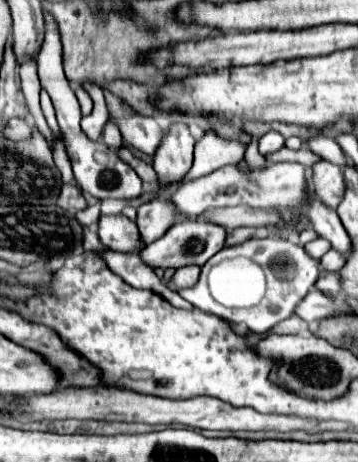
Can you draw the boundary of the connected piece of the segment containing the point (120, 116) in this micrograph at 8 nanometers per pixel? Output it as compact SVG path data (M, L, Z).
M105 93L105 99L107 99L107 105L111 107L113 121L119 125L119 131L125 143L137 151L155 155L155 149L163 139L163 131L159 129L157 121L153 117L141 117L137 111L123 113L121 101L111 93Z

